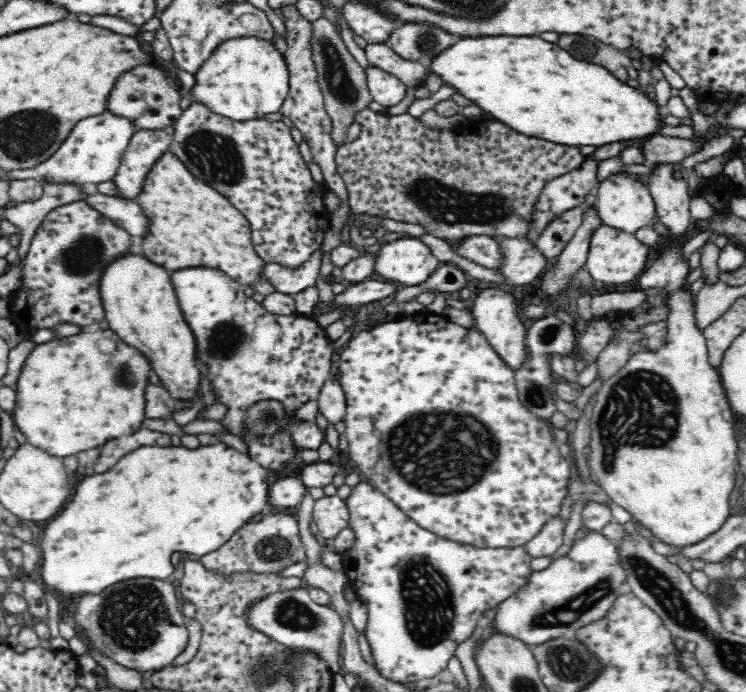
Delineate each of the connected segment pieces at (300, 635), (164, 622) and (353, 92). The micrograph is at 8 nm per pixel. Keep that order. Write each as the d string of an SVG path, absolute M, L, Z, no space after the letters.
M296 588L286 593L271 595L250 606L246 614L248 623L254 629L272 637L272 639L292 648L303 648L319 656L331 668L333 673L338 673L340 668L340 646L344 638L346 621L344 615L332 606L316 604L309 596L306 588Z
M148 578L122 580L100 594L82 595L72 611L92 643L130 670L160 670L166 664L172 664L188 646L186 618L178 611L173 582Z
M325 18L312 22L314 26L313 48L314 61L318 67L318 83L324 96L325 108L331 122L331 139L336 149L348 143L348 130L356 122L356 116L370 109L375 102L368 89L366 72L350 55L342 36L338 34L332 23Z

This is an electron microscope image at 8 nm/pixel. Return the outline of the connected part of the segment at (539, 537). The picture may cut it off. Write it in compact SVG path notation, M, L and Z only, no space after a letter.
M560 518L553 519L542 531L538 532L535 538L525 544L524 550L534 560L556 554L564 542L565 526Z

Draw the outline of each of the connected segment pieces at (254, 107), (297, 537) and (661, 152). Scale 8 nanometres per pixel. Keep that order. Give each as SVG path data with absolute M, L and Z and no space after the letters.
M254 36L224 40L202 64L195 78L197 85L190 89L186 97L183 97L182 111L186 110L186 104L190 105L198 100L206 104L213 112L237 121L262 119L266 114L279 113L290 88L290 69L288 69L284 53L276 48L273 41Z
M274 510L266 514L259 522L242 528L224 544L206 556L197 558L208 572L232 576L232 574L276 574L292 564L307 559L306 549L302 544L298 521L283 511Z
M657 136L640 147L646 153L646 159L651 165L659 162L682 163L686 158L698 154L702 143L695 138L680 138Z

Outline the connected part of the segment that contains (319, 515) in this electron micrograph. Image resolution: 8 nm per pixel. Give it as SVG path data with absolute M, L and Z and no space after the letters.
M325 496L314 504L313 522L326 540L334 539L342 530L349 528L350 510L338 496Z

